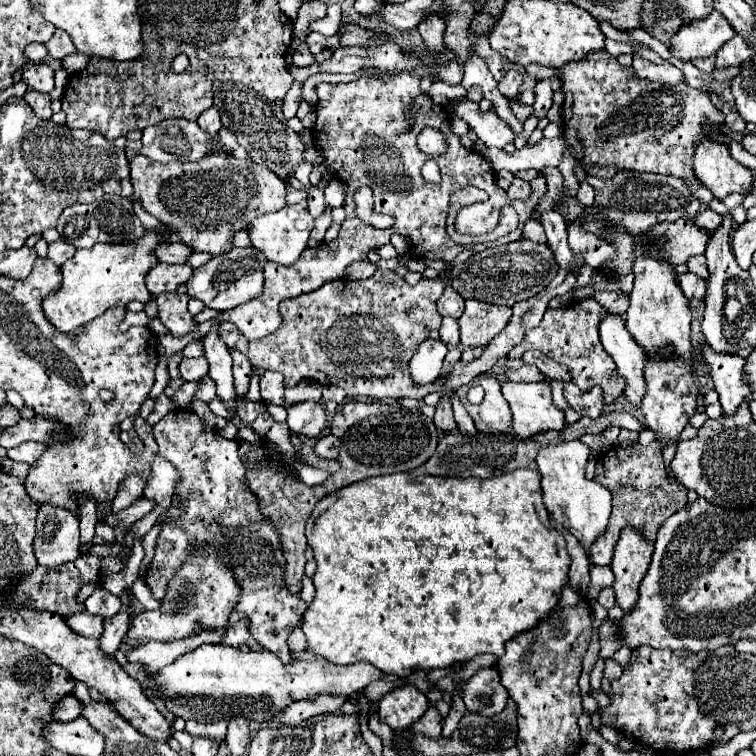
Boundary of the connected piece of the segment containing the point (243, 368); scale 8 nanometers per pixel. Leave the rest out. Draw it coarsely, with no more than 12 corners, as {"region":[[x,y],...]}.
{"region":[[231,352],[235,390],[249,392],[251,364],[245,354]]}

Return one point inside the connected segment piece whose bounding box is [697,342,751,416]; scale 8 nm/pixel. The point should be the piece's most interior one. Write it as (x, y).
(726, 370)

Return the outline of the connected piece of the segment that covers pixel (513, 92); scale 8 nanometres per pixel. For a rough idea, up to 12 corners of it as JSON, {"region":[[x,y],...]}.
{"region":[[507,70],[497,90],[505,98],[519,94],[523,76]]}

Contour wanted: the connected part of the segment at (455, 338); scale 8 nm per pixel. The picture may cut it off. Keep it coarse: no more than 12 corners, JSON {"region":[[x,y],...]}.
{"region":[[443,318],[440,339],[447,346],[459,344],[457,320]]}

